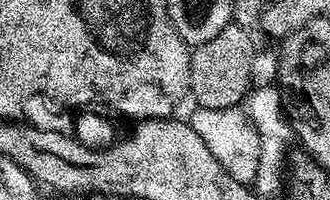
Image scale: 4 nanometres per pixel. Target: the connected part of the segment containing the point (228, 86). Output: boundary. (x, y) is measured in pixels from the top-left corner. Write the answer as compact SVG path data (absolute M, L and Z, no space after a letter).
M229 24L225 26L217 35L213 35L213 39L209 39L205 43L194 46L191 49L191 88L189 90L190 96L195 96L195 105L205 109L233 109L244 104L245 98L250 94L253 88L253 82L251 82L251 76L255 73L255 45L251 42L252 34L248 30L241 28L237 24Z

